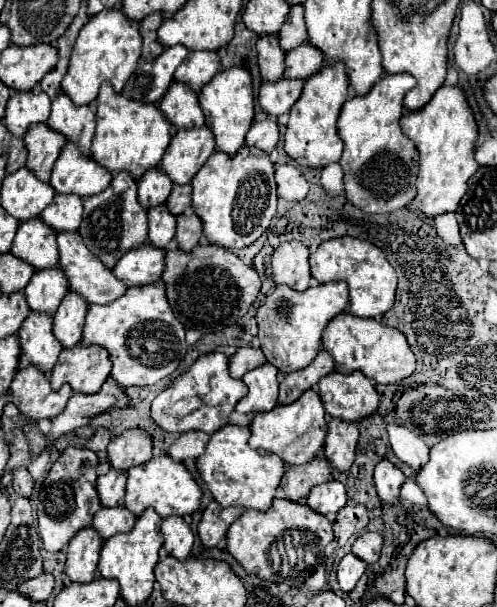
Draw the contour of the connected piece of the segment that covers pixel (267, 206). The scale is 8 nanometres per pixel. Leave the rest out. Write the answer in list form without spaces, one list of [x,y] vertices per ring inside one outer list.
[[[242,145],[234,157],[216,151],[206,165],[192,177],[192,207],[202,219],[204,235],[210,243],[222,247],[248,247],[268,227],[278,207],[278,185],[274,179],[274,163],[268,153]]]

